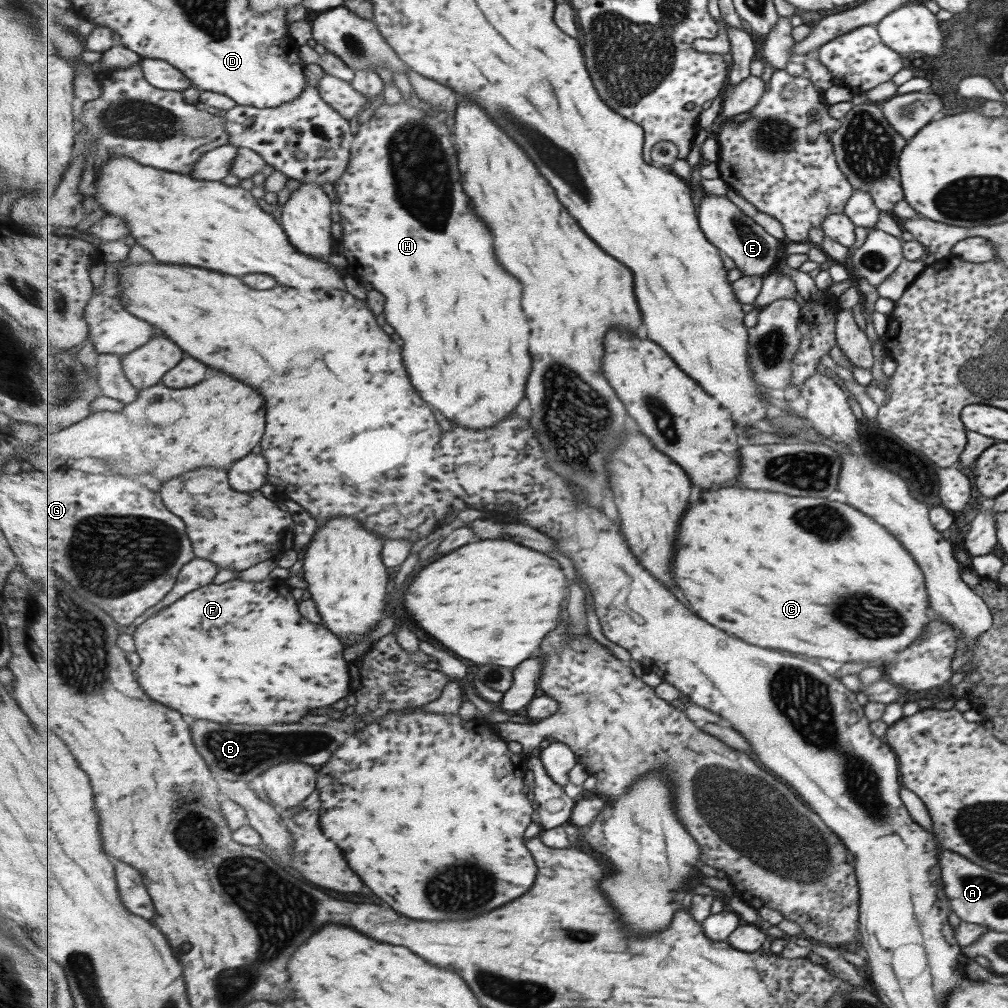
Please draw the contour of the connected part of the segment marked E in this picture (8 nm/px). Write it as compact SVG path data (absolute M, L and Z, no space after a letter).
M706 193L700 203L701 228L712 240L712 243L723 252L723 255L731 257L736 268L744 272L744 276L767 276L774 270L779 252L779 239L767 232L753 217L743 212L727 196L713 196Z

